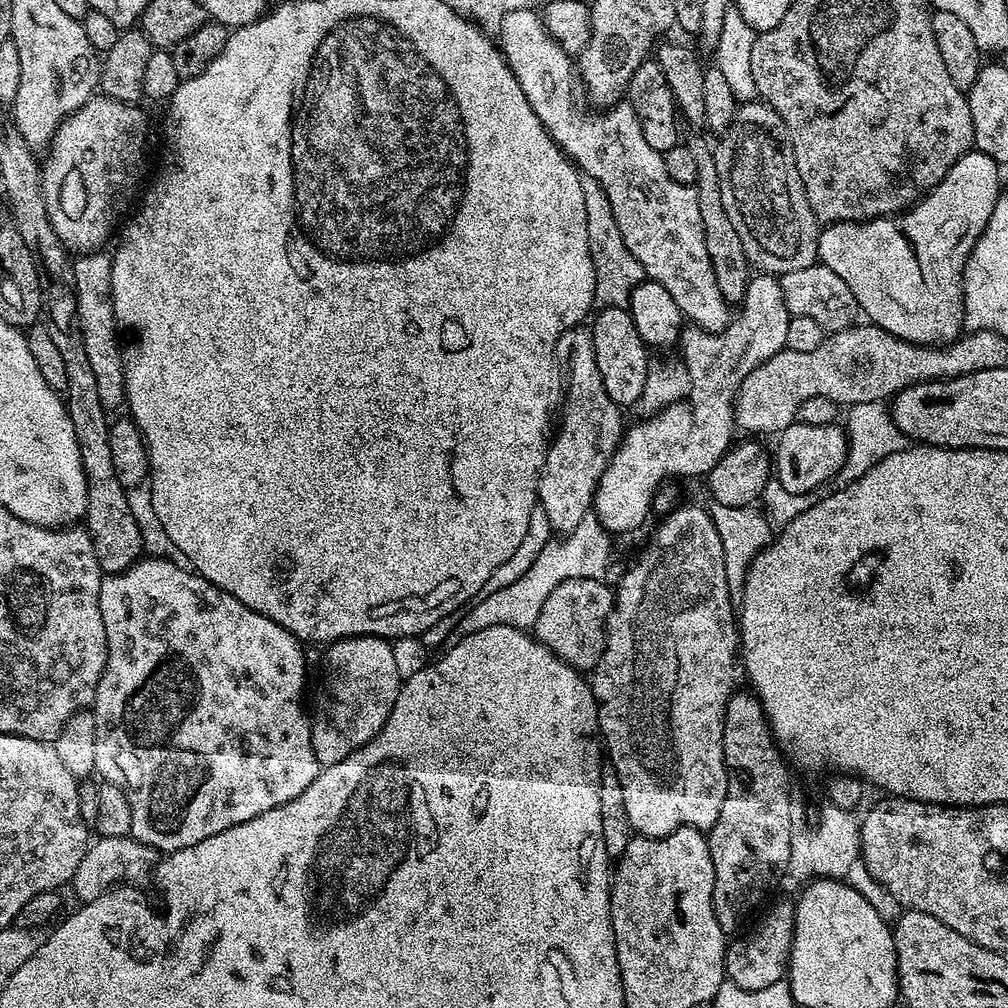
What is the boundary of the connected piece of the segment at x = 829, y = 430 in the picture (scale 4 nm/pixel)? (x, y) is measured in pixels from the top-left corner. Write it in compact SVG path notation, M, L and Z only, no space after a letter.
M808 423L791 424L786 431L779 433L778 448L774 452L774 468L776 479L780 483L781 491L792 493L795 496L809 495L815 493L815 488L820 488L828 479L839 473L840 467L844 465L844 459L848 457L848 438L843 427L836 424L812 426Z

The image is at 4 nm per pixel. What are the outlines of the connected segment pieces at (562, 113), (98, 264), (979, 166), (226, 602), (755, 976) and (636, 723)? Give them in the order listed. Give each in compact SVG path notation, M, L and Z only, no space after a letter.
M527 6L511 8L500 23L498 47L518 78L526 102L530 102L552 140L587 179L600 183L610 202L614 222L618 222L622 242L638 258L645 277L670 290L685 321L708 332L726 330L730 305L722 298L710 266L710 254L706 254L698 194L695 187L674 182L666 174L662 153L647 144L631 106L621 102L597 111L597 116L580 116L582 81L577 65L570 53L562 50L560 43L548 33L544 17L537 9L535 12Z
M97 250L77 255L72 265L76 279L82 339L86 342L86 355L90 357L90 366L94 369L94 378L98 382L98 398L102 398L104 408L115 410L119 404L121 407L125 403L125 398L124 353L121 341L116 341L118 329L112 301L112 258L107 251Z
M973 151L967 156L958 158L958 162L954 162L954 166L946 174L946 178L942 178L942 182L938 182L938 186L934 186L927 196L913 204L911 208L894 216L879 216L877 220L842 222L841 224L827 225L820 233L820 241L818 242L816 255L823 263L835 267L838 278L842 278L842 282L846 282L846 286L850 286L850 290L856 299L857 309L862 310L863 315L865 312L865 314L868 315L865 317L867 317L871 323L881 325L890 334L894 334L898 338L902 338L911 344L931 344L933 346L939 346L953 340L959 340L965 331L964 267L970 258L970 254L974 250L974 246L978 242L978 238L986 230L986 224L990 222L990 216L994 214L994 206L1001 198L1000 172L1002 172L1001 165L997 164L994 158L990 158L981 152Z
M145 555L129 566L125 572L105 575L100 582L100 609L102 626L106 626L108 657L96 687L94 711L96 714L96 745L94 762L96 772L104 775L110 784L122 785L132 811L131 835L149 849L157 848L160 854L186 850L186 846L198 846L202 838L222 834L230 826L250 822L266 810L274 810L302 794L320 772L321 764L314 758L312 745L312 720L304 713L304 683L308 680L308 668L304 665L305 645L290 630L278 626L270 618L250 610L234 594L214 586L195 570L180 566L175 559Z
M792 898L778 899L767 910L756 932L750 933L745 940L731 941L725 947L724 969L727 979L739 988L748 990L765 989L766 986L781 983L787 975L795 925L795 901Z
M684 504L681 508L676 508L660 525L656 528L656 533L652 536L652 541L645 546L640 552L640 557L629 566L624 572L624 577L620 580L620 585L614 588L614 607L610 615L608 615L608 627L604 629L604 653L598 662L598 666L593 668L590 673L590 683L592 693L596 699L596 713L600 719L599 735L602 737L603 743L606 745L606 756L610 759L611 767L616 769L618 774L618 782L622 782L622 794L626 802L626 815L630 818L630 826L633 833L641 836L669 836L674 830L679 828L698 828L707 830L714 826L714 822L718 822L718 814L722 814L722 802L726 802L726 790L728 789L728 767L724 761L724 715L726 714L726 706L728 699L732 696L736 684L736 672L738 676L738 616L732 612L732 600L734 594L728 588L728 579L726 578L726 566L724 565L724 551L722 550L722 538L716 529L716 521L712 518L712 513L706 507L700 504Z

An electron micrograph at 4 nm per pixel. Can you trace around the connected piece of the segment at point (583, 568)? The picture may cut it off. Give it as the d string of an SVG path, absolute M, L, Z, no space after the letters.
M589 514L574 526L574 530L563 533L559 538L552 538L542 547L542 552L538 554L530 565L530 570L522 578L515 579L510 586L503 587L502 590L495 591L494 594L487 595L482 602L465 607L458 615L458 622L454 624L454 630L450 632L439 647L441 653L449 652L455 644L462 638L470 634L478 634L478 630L486 630L490 626L514 626L525 630L531 629L535 625L538 614L542 612L542 606L546 606L546 598L550 598L554 588L566 582L570 578L594 578L595 580L604 580L607 577L608 563L612 560L612 540L613 537L609 531L604 528L602 522L595 515Z

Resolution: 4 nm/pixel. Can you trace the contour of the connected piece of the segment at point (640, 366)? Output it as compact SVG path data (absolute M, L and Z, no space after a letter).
M627 307L600 308L595 316L590 331L594 342L594 358L598 358L598 370L602 374L602 386L606 386L606 394L610 394L615 404L633 406L638 403L643 386L646 385L650 349L638 334L638 326L634 326L634 318Z

